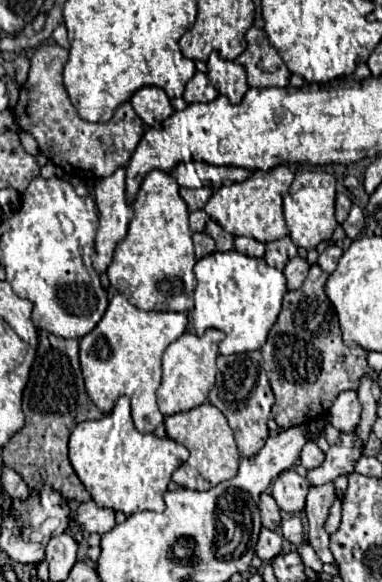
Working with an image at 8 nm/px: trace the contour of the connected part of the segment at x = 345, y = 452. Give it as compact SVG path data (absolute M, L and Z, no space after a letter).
M355 431L341 433L339 443L331 445L325 453L325 461L321 467L307 473L307 481L311 485L321 485L327 481L333 481L339 475L349 475L355 471L357 461L363 457L363 441L359 441L359 435Z

